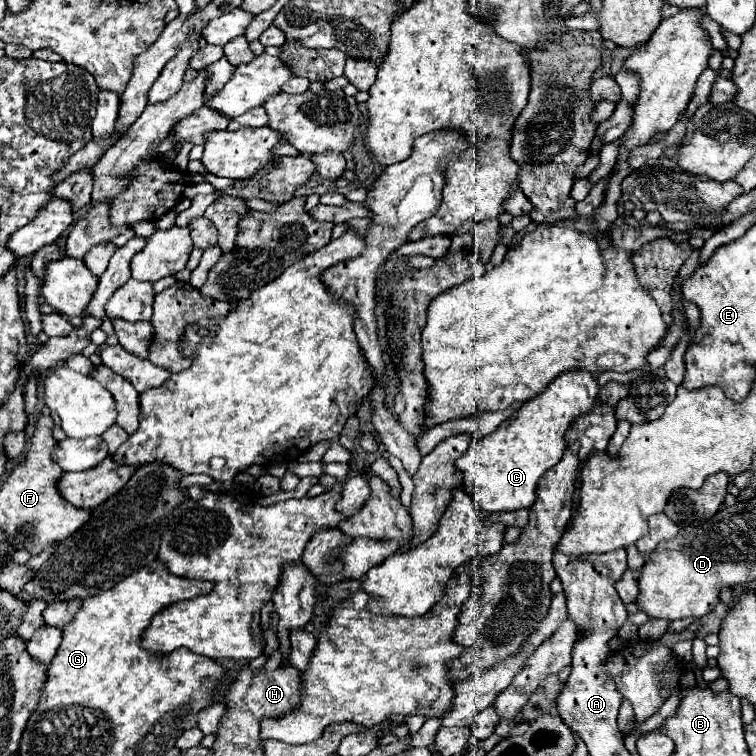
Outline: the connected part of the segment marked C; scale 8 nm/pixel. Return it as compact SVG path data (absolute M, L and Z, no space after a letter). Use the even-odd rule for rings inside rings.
M585 370L563 372L547 386L547 390L541 396L537 396L531 402L525 402L509 420L501 422L501 426L493 434L473 440L471 450L467 450L459 460L455 460L455 468L463 472L464 490L473 496L477 508L485 512L511 512L511 510L529 508L535 502L537 480L561 460L566 450L567 445L563 437L567 428L579 414L593 408L597 400L597 392L599 392L599 384L589 372Z

